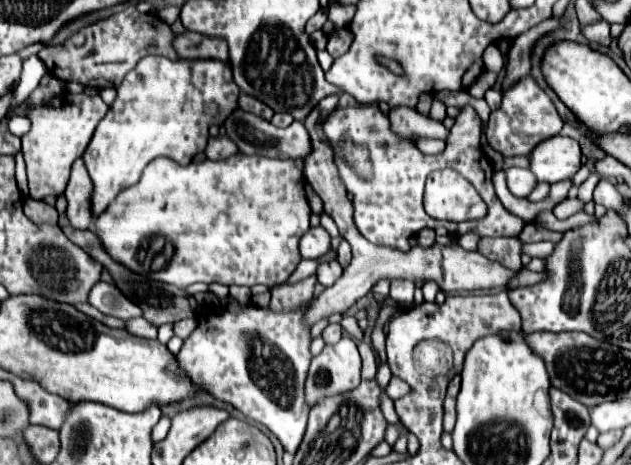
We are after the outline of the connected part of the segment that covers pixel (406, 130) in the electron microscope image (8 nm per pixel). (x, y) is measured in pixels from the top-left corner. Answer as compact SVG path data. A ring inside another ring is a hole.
M405 107L391 109L389 121L391 121L393 133L397 133L399 137L405 137L405 139L411 139L411 141L419 141L423 137L447 139L447 135L449 135L449 131L443 127L443 123L425 119L415 109L405 109Z

